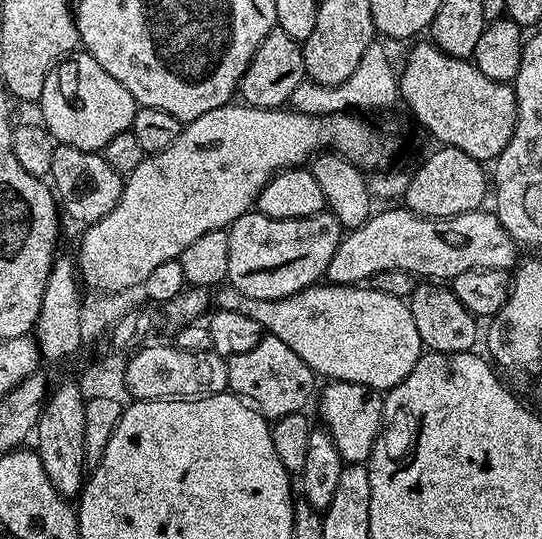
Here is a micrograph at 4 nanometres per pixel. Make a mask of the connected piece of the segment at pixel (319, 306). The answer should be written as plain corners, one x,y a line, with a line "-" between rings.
318,283
277,301
251,299
241,295
233,286
221,285
214,290
213,303
217,309
239,311
259,322
264,332
283,340
313,369
314,374
323,375
328,380
359,383
378,391
388,391
410,374
423,352
410,304
404,298
387,295
369,285

